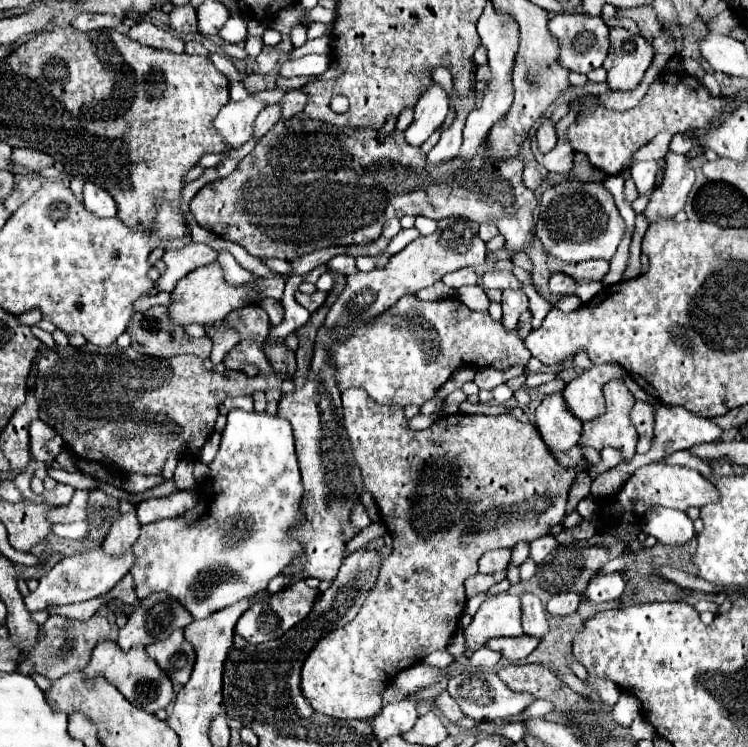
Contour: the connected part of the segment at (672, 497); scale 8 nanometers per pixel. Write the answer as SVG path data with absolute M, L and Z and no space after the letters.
M664 461L644 465L636 469L620 493L616 495L616 503L620 507L612 507L614 513L632 513L632 515L644 515L650 505L664 505L664 507L674 507L680 511L686 511L688 507L704 507L708 503L718 501L718 491L716 487L706 481L698 471L682 467L682 465L666 465Z

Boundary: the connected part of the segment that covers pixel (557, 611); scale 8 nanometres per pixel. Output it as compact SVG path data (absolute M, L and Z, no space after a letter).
M558 593L558 595L554 595L554 597L548 601L546 609L548 609L548 613L552 613L552 615L564 617L564 615L574 613L582 601L584 601L584 595L582 595L582 593Z

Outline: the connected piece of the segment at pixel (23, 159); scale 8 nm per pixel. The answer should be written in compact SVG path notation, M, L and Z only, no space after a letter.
M14 149L12 161L18 165L24 165L24 167L30 167L34 171L38 171L42 167L52 167L52 163L54 163L54 159L50 155L38 153L34 149Z

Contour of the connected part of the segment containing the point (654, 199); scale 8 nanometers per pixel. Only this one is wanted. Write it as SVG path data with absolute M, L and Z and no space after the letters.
M668 153L666 155L666 171L662 183L650 195L650 203L644 209L644 215L650 223L674 217L678 211L684 209L688 193L694 185L694 169L690 159L682 153Z

